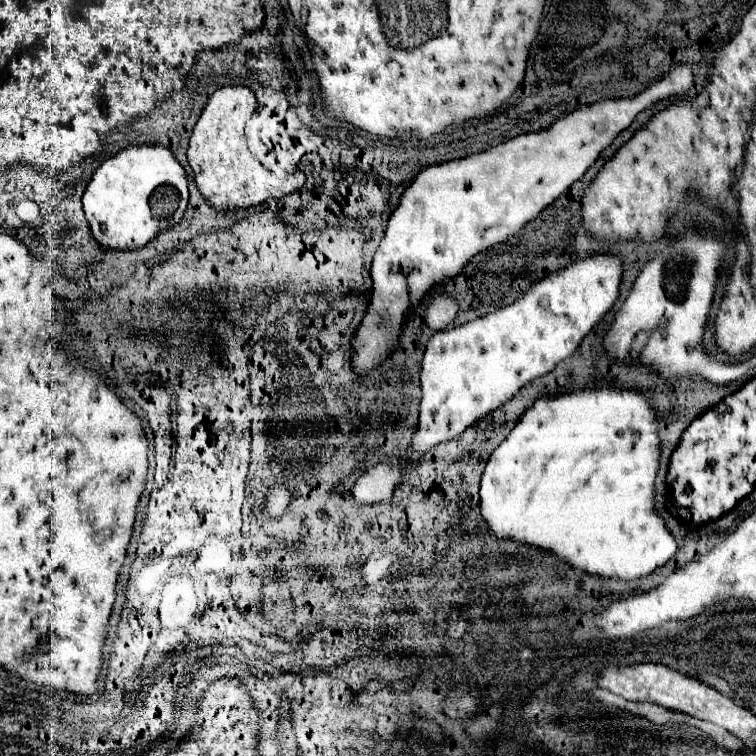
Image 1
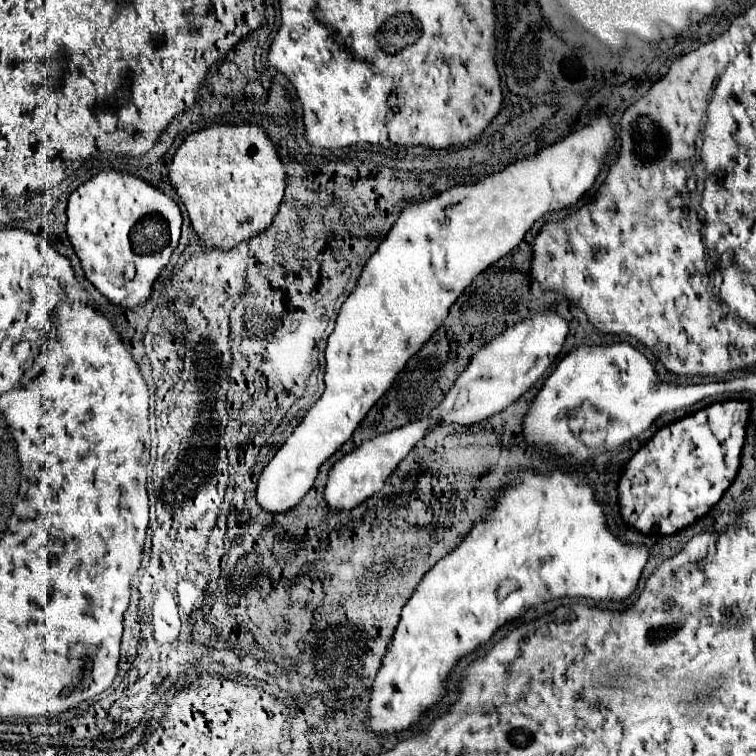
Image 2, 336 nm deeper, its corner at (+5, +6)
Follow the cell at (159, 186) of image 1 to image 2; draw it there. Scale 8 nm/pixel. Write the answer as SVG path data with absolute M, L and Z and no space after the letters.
M99 172L95 178L79 186L69 196L67 206L67 236L79 256L87 280L113 304L123 308L135 308L149 300L153 282L161 270L169 264L171 252L175 250L181 234L181 212L175 200L151 184L133 178L125 172Z

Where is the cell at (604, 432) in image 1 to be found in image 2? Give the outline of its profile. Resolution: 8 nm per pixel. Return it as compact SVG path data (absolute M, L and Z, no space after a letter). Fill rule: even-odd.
M559 470L549 476L521 472L513 480L513 486L501 494L499 504L493 508L489 518L475 524L471 534L423 576L413 596L403 606L397 630L387 646L387 654L371 688L365 730L375 736L383 736L405 732L419 724L421 718L447 696L447 682L455 664L479 646L487 644L501 626L523 616L533 606L563 596L591 598L595 602L627 600L637 590L647 558L647 548L623 544L609 532L603 508L597 504L595 492L581 474L563 474ZM505 578L519 580L523 608L505 608L505 602L497 600L495 590Z

